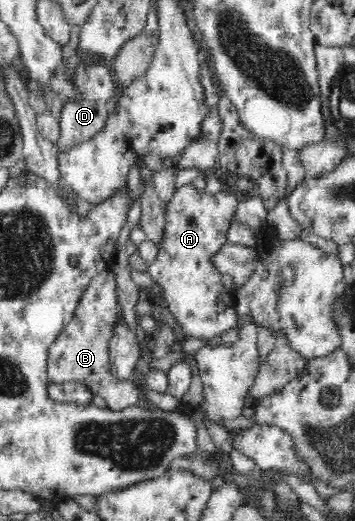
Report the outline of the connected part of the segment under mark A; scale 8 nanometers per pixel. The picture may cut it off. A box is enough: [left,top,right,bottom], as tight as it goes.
[149,185,240,340]

